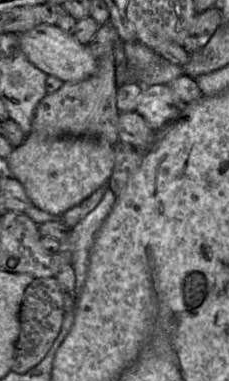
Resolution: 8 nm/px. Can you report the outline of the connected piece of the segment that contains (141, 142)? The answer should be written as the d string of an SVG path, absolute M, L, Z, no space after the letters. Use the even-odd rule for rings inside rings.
M137 111L119 112L118 135L138 151L146 151L154 139L154 131Z

